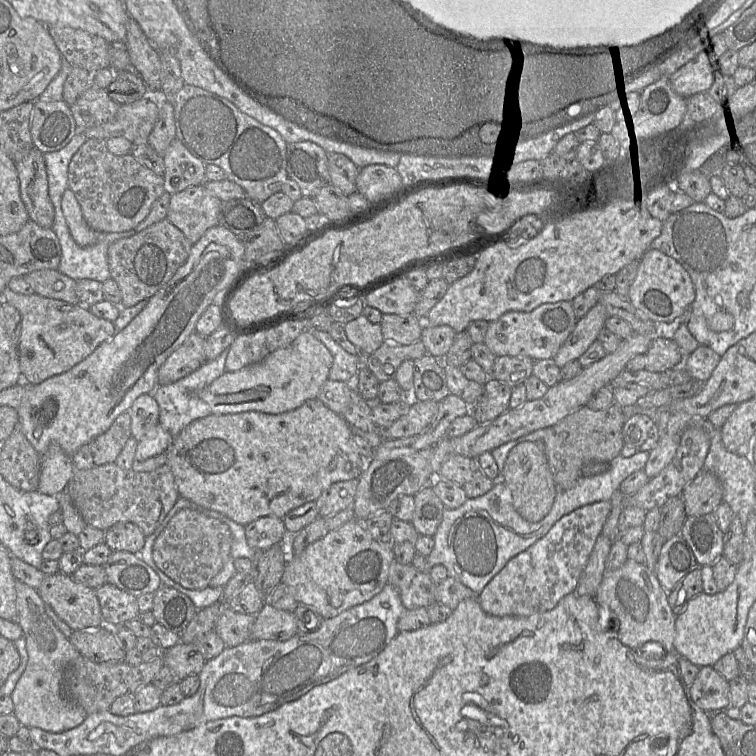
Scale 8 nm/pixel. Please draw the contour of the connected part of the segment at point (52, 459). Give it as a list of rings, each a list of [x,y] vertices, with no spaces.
[[[50,445],[41,456],[41,472],[37,491],[57,496],[67,490],[74,471],[71,458],[58,445]]]

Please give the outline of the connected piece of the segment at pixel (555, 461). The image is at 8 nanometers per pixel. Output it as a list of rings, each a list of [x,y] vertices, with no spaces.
[[[612,404],[604,410],[583,406],[547,429],[542,448],[557,490],[573,487],[580,478],[603,473],[610,461],[620,455],[624,446],[624,410]]]

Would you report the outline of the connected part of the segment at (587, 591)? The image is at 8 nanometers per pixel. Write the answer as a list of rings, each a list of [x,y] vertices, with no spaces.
[[[603,534],[599,535],[574,593],[580,596],[595,596],[606,571],[605,563],[612,544],[610,538]]]

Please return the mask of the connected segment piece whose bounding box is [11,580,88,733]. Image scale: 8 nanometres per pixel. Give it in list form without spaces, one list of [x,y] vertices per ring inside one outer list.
[[[17,580],[15,587],[16,622],[20,625],[26,640],[28,663],[11,694],[13,714],[20,724],[27,728],[35,727],[52,733],[71,730],[82,724],[88,714],[64,694],[63,676],[66,668],[81,655],[46,613],[46,604],[38,589]]]

